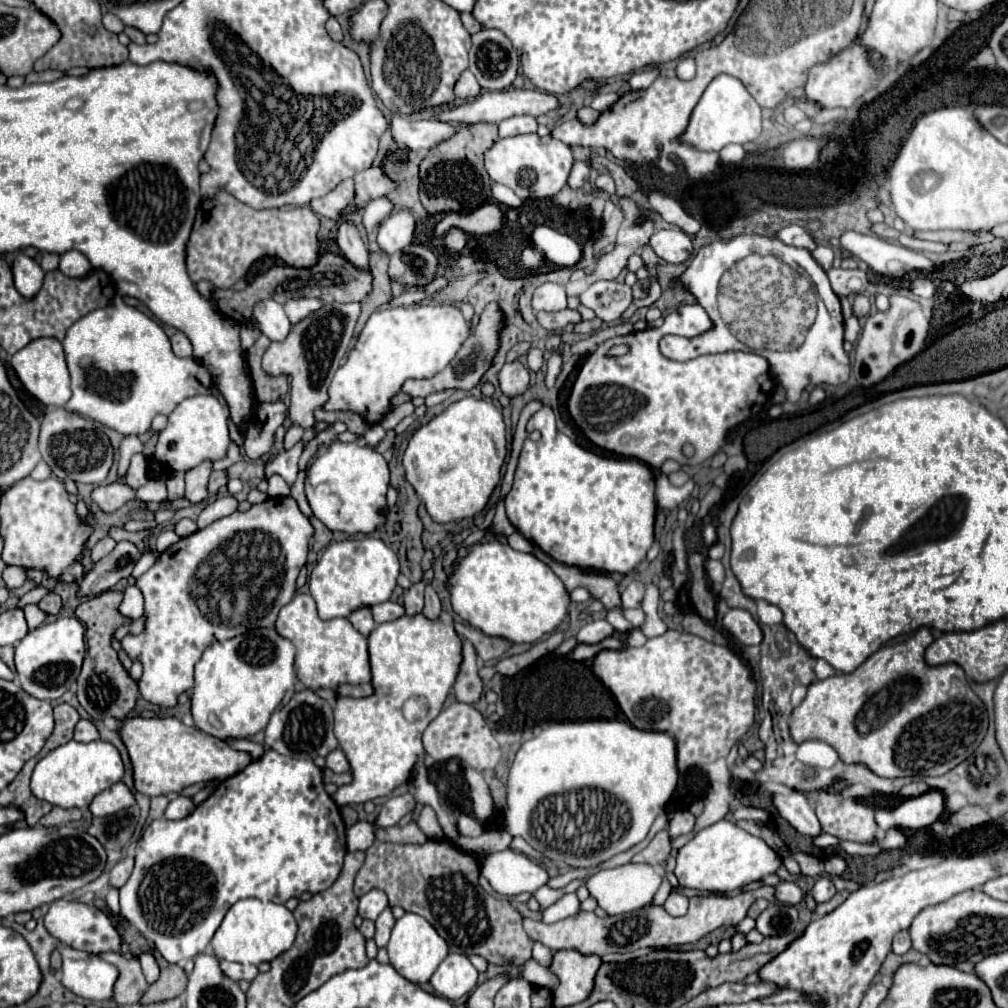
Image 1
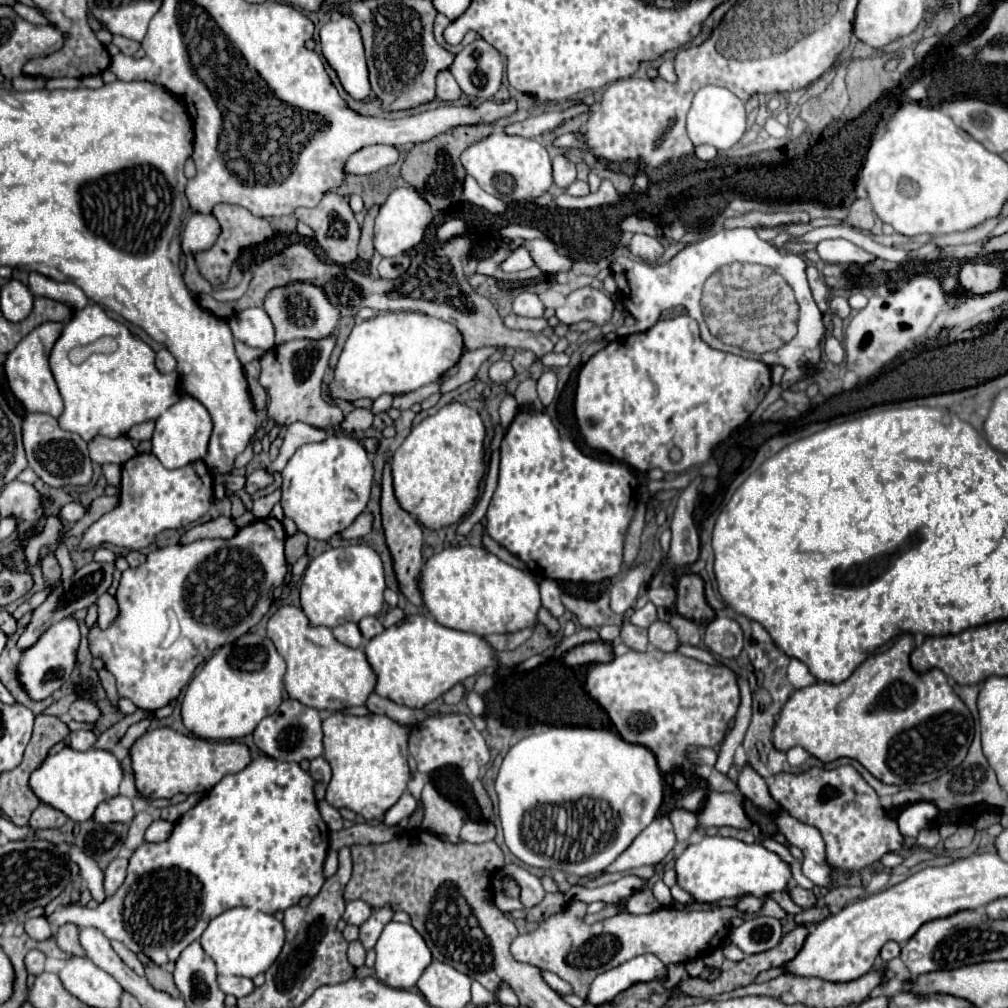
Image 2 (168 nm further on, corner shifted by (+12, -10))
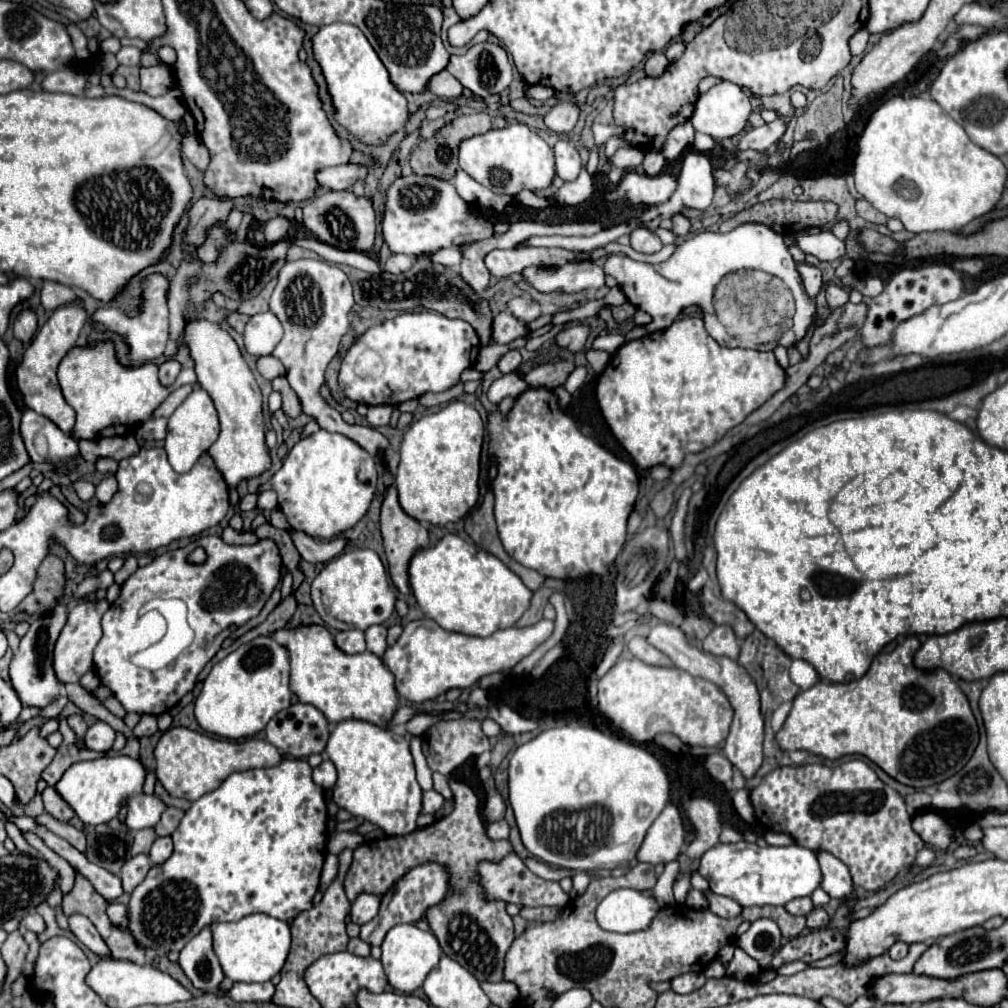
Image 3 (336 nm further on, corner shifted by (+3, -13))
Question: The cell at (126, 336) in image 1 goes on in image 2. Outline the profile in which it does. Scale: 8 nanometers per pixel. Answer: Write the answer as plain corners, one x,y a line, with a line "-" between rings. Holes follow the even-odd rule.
88,303
84,309
76,311
70,323
64,325
62,335
50,355
50,369
64,401
64,413
60,415
58,423
64,431
78,433
84,441
90,441
96,435
106,435
112,439
126,435
132,425
158,419
172,403
176,403
176,399
180,399
180,375
176,371
156,371
154,351
144,341
134,337
126,325
108,317
106,311
96,303
-
80,349
86,349
86,355
74,359
72,355
76,355

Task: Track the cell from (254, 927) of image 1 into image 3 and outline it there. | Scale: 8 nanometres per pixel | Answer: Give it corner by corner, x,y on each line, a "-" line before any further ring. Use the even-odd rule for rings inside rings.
249,914
237,922
213,926
213,950
231,982
267,982
281,972
291,946
289,924
267,914

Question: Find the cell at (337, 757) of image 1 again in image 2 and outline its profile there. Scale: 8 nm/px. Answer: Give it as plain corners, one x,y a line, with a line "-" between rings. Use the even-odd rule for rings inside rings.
316,757
312,759
310,763
310,775
314,781
320,781
320,783
328,783
330,781
330,765
324,757

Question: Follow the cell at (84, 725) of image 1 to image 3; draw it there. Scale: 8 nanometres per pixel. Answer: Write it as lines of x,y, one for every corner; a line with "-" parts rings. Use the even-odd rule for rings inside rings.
105,722
93,724
93,726
87,730
87,734
83,736
85,746
91,748
91,750
97,750
97,752
107,752
107,750
111,750
113,740
115,740
115,730
113,730
109,724
105,724

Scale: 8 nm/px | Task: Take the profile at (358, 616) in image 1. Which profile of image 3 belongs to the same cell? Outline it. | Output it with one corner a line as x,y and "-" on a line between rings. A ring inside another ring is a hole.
343,630
335,634
335,644
347,654
365,652
365,634
361,630

